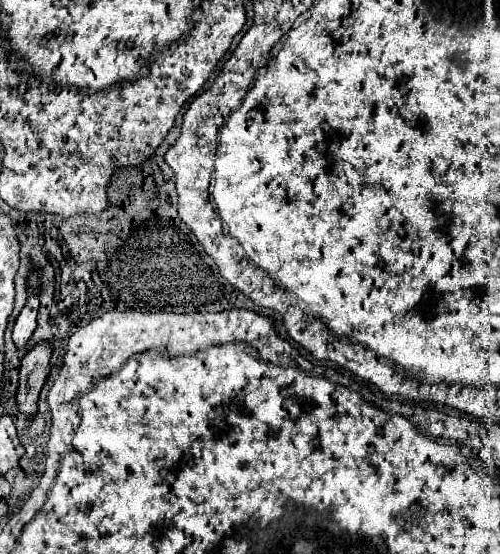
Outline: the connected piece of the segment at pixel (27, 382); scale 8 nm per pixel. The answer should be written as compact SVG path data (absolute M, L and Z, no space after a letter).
M40 342L22 360L16 402L26 418L34 418L34 414L38 412L38 396L50 374L50 356L52 356L50 344Z

